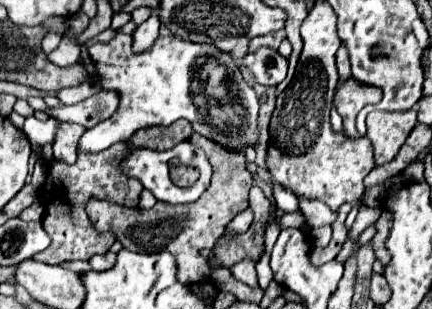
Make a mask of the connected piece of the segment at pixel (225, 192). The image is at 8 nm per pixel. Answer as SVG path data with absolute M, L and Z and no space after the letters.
M193 133L189 137L195 145L201 145L205 153L209 153L211 165L213 165L213 181L209 189L195 201L187 205L169 205L165 201L157 201L151 209L131 209L125 205L115 205L111 201L101 199L89 199L87 201L87 215L97 231L111 231L117 241L123 243L125 249L137 251L137 253L161 253L169 251L177 259L177 273L193 273L193 275L177 275L177 281L183 285L201 283L209 279L211 267L207 259L201 259L201 249L213 249L217 239L225 233L227 223L249 207L247 195L253 185L251 173L245 167L245 153L239 149L227 149L213 139L207 139L199 133Z

